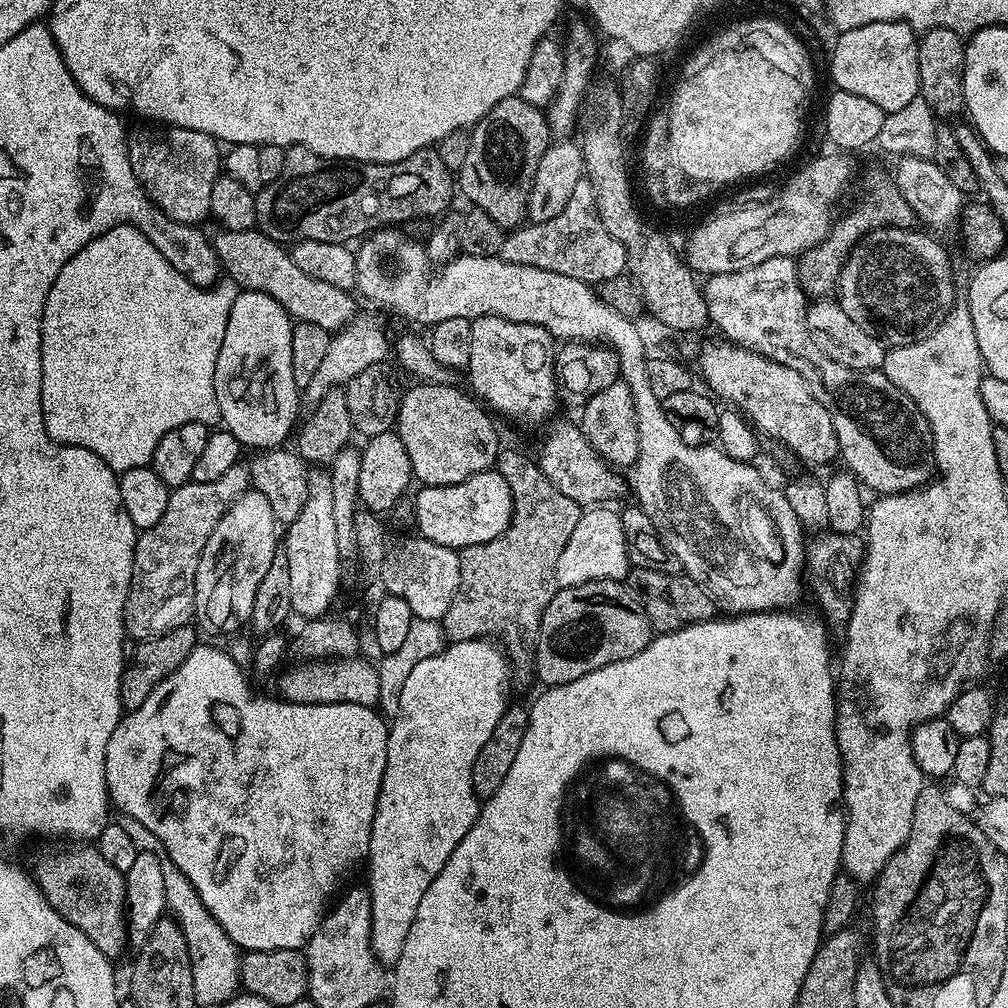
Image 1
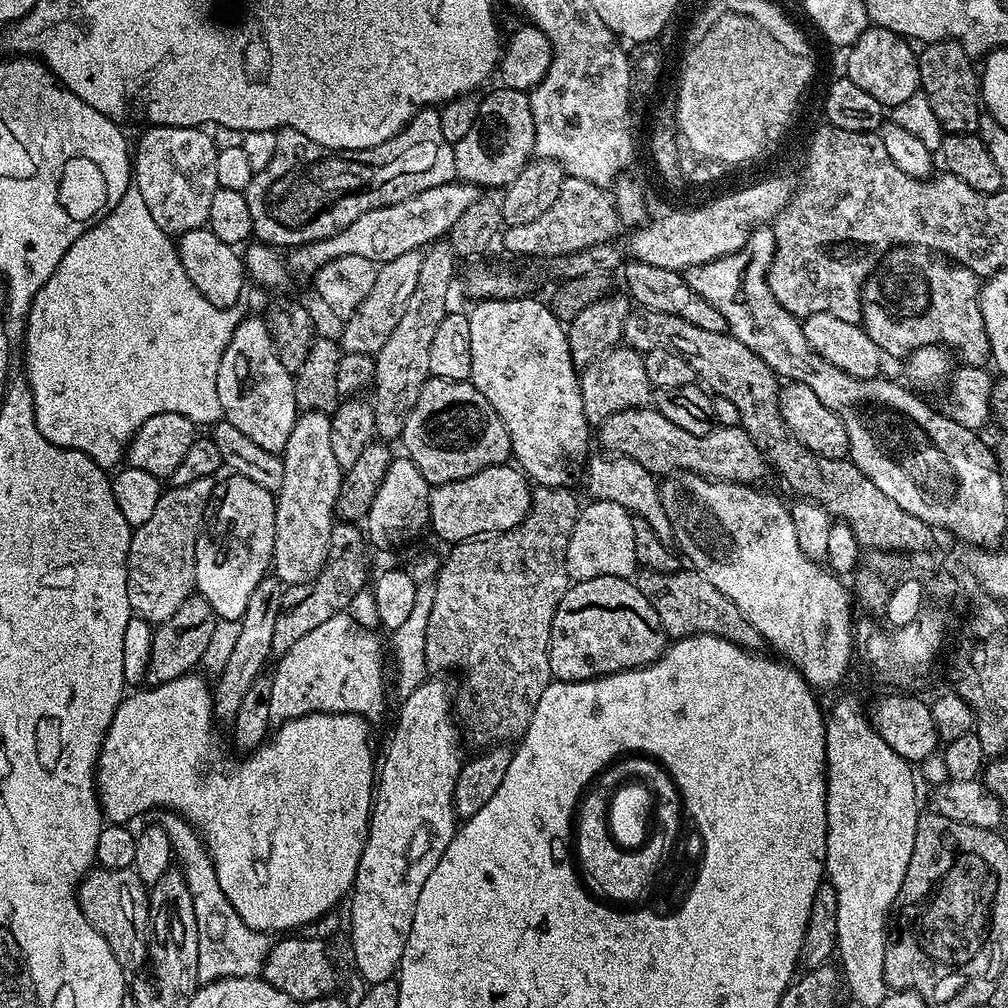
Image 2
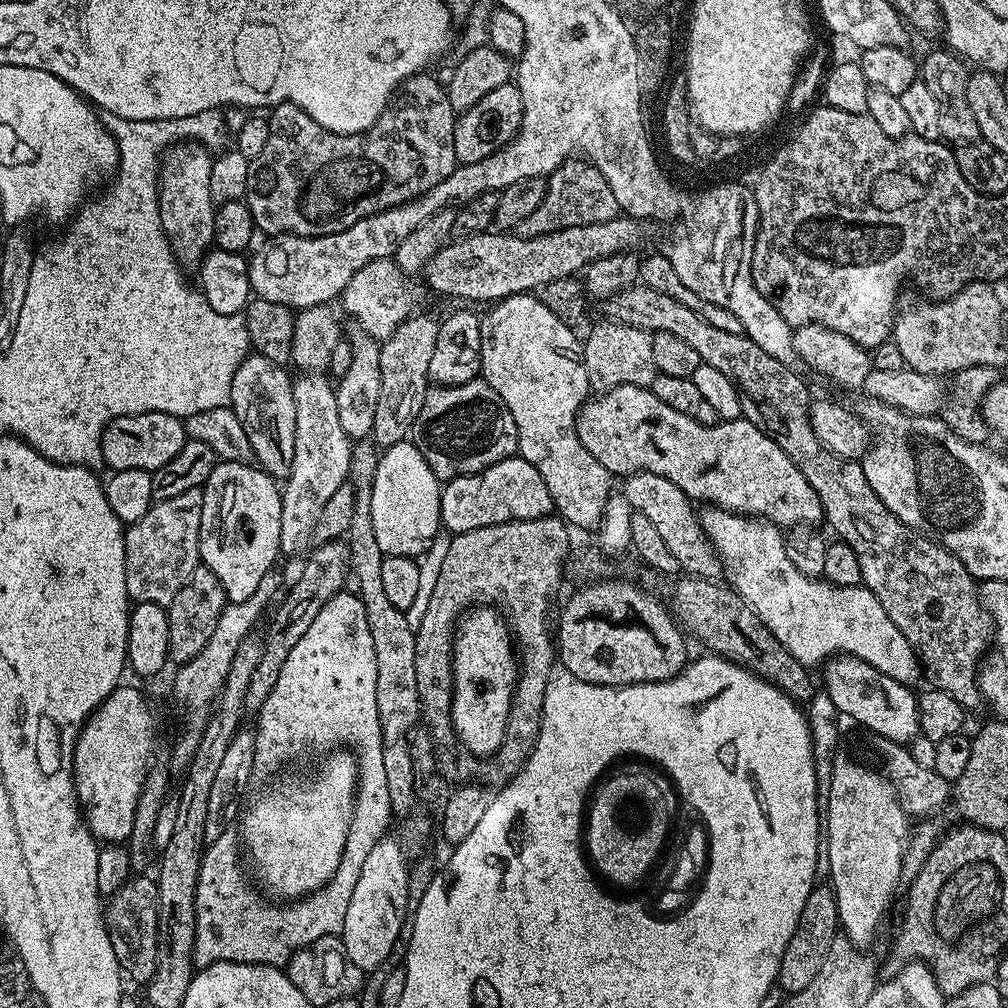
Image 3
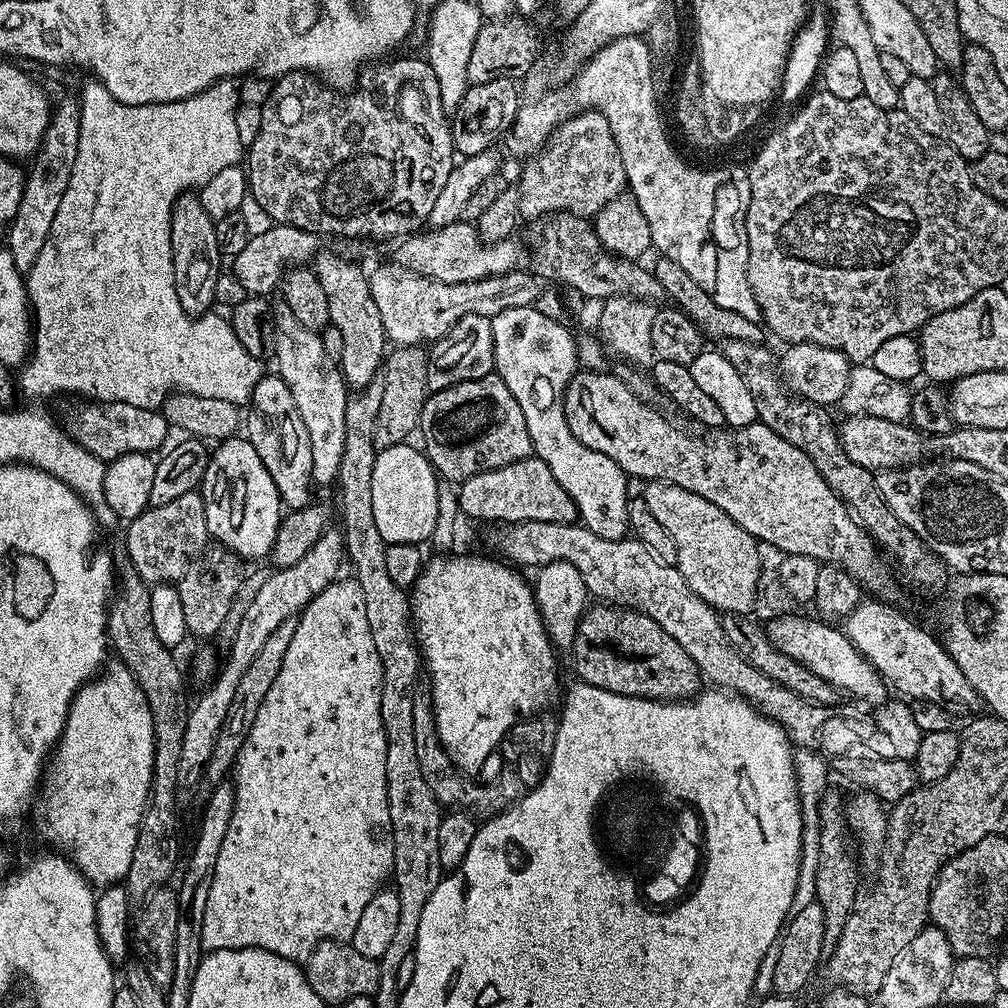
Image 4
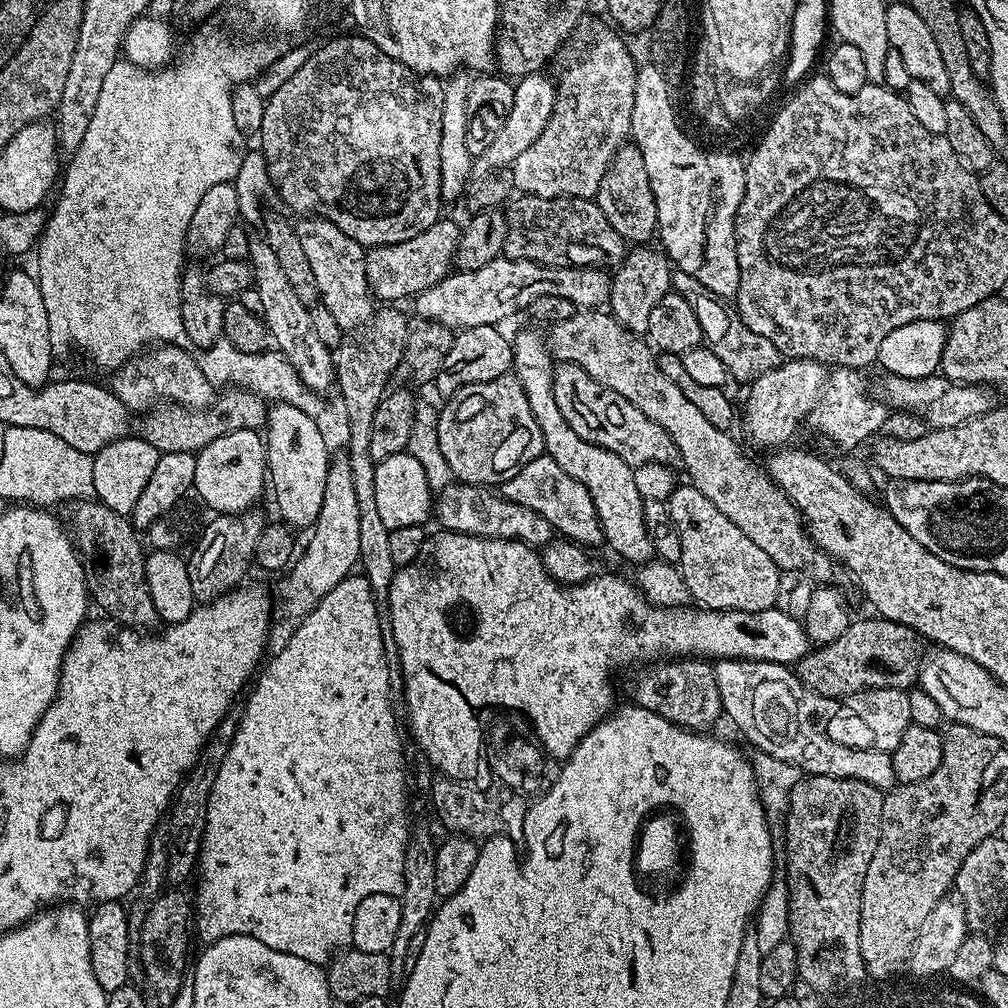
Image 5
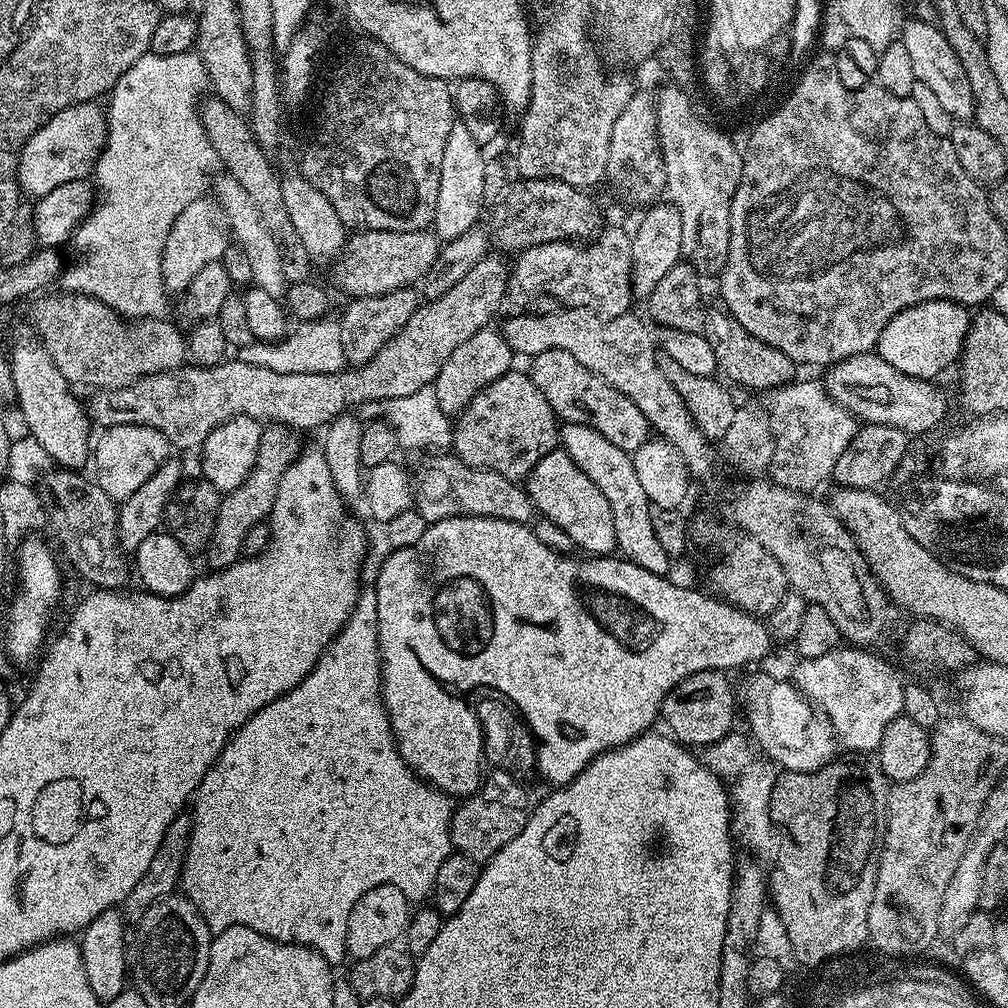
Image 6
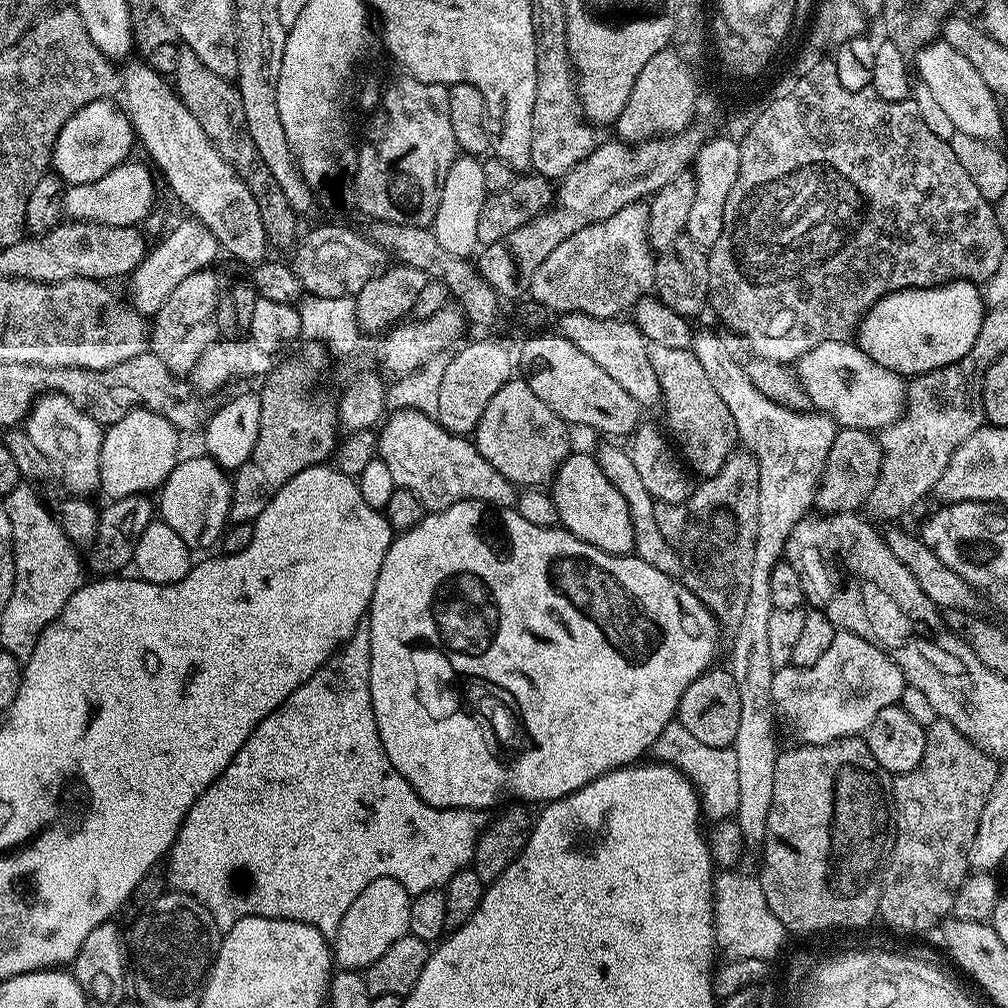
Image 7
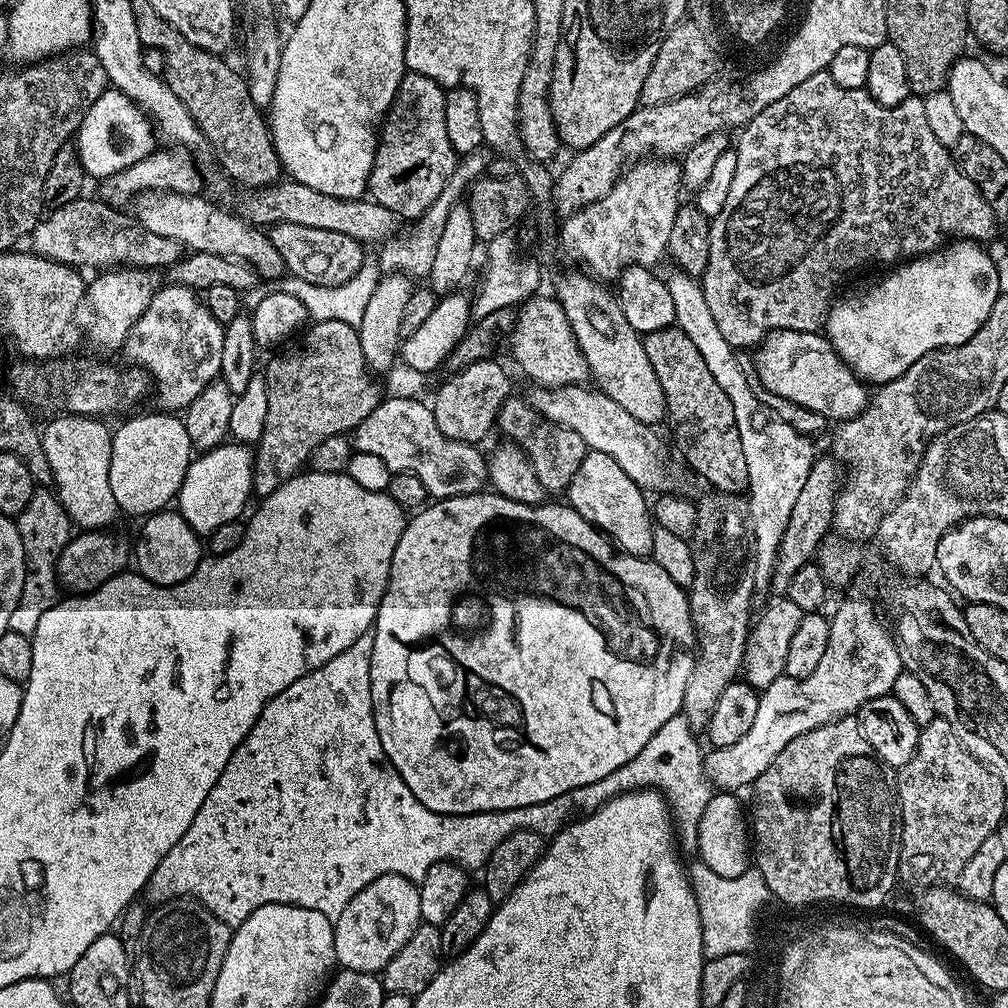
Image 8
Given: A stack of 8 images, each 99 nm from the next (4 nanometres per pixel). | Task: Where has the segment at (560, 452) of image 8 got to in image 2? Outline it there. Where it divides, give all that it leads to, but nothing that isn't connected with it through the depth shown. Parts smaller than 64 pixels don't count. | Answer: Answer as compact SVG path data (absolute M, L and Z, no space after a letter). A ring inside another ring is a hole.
M429 378L418 394L414 410L406 418L402 445L407 459L422 470L430 486L454 482L478 474L495 464L509 463L512 456L510 434L498 418L494 406L470 382Z

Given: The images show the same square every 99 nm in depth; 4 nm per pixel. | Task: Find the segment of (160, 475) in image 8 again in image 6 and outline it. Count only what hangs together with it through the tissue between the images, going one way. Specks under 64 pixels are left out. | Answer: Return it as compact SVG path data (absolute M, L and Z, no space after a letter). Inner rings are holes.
M123 424L113 428L103 429L99 433L100 441L94 444L94 464L96 460L95 483L106 490L111 500L117 502L130 498L162 462L170 459L170 445L168 439L158 430L145 424Z

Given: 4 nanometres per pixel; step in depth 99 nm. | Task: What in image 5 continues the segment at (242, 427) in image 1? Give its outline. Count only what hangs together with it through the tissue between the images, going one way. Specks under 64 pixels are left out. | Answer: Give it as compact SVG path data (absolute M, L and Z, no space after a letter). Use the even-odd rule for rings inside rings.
M281 402L273 403L271 407L269 407L268 419L266 421L266 472L270 477L270 492L276 495L276 504L280 507L279 519L296 530L299 530L299 528L304 528L303 530L311 529L318 518L318 510L322 510L322 494L326 490L326 470L328 469L328 462L330 459L328 444L324 439L326 439L325 433L320 432L315 422L308 419L306 413L303 413L302 410L298 410L298 407Z

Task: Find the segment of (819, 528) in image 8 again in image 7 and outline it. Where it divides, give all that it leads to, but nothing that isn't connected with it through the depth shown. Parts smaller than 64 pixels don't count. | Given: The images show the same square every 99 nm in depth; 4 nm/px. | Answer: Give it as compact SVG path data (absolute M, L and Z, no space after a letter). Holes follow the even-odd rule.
M840 428L834 442L830 446L830 454L826 454L824 469L816 487L814 508L817 513L831 514L834 512L856 512L867 501L868 495L880 477L880 463L884 455L880 453L880 441L872 432L863 432L857 428Z

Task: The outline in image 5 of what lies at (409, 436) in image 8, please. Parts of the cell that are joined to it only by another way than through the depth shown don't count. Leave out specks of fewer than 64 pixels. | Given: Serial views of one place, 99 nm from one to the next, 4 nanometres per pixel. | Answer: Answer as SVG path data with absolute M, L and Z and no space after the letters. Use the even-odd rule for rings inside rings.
M453 482L440 490L434 500L434 520L440 523L441 529L449 532L462 532L471 536L489 536L499 540L521 540L524 544L530 544L537 550L543 549L545 544L554 539L554 529L550 526L550 522L546 522L546 518L542 518L542 514L538 514L538 510L530 510L530 506L510 502L499 491L479 484Z

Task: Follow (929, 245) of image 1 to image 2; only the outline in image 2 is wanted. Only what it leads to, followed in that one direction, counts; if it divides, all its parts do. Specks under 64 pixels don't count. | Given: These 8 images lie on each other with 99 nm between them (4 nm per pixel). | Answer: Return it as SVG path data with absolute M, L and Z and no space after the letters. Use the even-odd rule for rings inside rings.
M897 246L890 249L887 256L877 264L860 291L862 326L870 338L878 342L880 351L888 358L907 358L919 348L935 345L951 350L957 357L960 355L965 365L984 366L989 363L992 351L980 309L981 287L981 277L970 269L963 268L961 264L953 264L939 254L929 252L927 248Z

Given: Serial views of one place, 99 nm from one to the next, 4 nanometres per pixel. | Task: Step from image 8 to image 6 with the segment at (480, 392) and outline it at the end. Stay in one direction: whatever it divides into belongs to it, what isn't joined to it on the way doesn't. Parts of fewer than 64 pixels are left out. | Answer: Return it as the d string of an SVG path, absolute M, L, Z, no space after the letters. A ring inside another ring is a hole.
M491 327L484 328L474 338L466 338L450 358L446 358L446 366L438 374L434 385L439 405L448 417L455 418L463 412L465 406L485 388L490 386L502 374L506 374L513 367L514 353L507 345L501 333Z

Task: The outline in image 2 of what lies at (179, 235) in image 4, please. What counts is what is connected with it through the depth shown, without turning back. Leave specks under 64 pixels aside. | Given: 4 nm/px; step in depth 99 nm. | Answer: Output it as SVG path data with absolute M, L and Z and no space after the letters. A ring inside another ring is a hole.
M145 127L140 141L134 144L134 180L152 211L154 222L165 233L183 234L205 227L210 218L210 202L218 187L218 144L207 136L203 127Z

